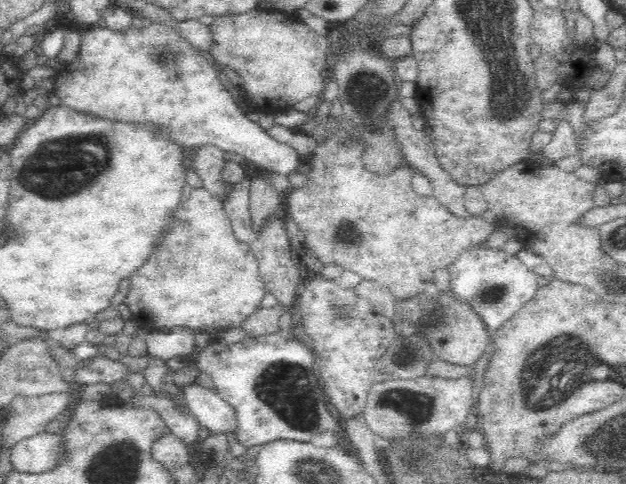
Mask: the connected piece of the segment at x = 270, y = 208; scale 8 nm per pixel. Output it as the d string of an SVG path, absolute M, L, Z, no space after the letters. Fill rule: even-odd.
M260 176L254 178L252 188L250 188L250 210L252 210L252 226L258 234L258 230L262 228L262 222L268 216L282 216L280 214L280 194L268 180L268 176Z

